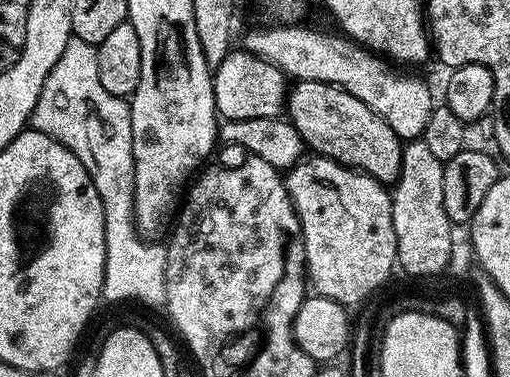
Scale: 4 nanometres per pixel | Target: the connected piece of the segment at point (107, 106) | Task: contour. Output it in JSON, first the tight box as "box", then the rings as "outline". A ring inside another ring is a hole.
{"box":[31,38,165,308],"outline":[[[69,38],[63,57],[55,61],[55,69],[51,69],[39,93],[31,127],[71,149],[99,193],[105,222],[104,298],[113,303],[134,299],[137,303],[160,308],[165,302],[165,247],[138,235],[137,224],[133,222],[135,165],[129,103],[122,96],[103,89],[94,44]]]}

